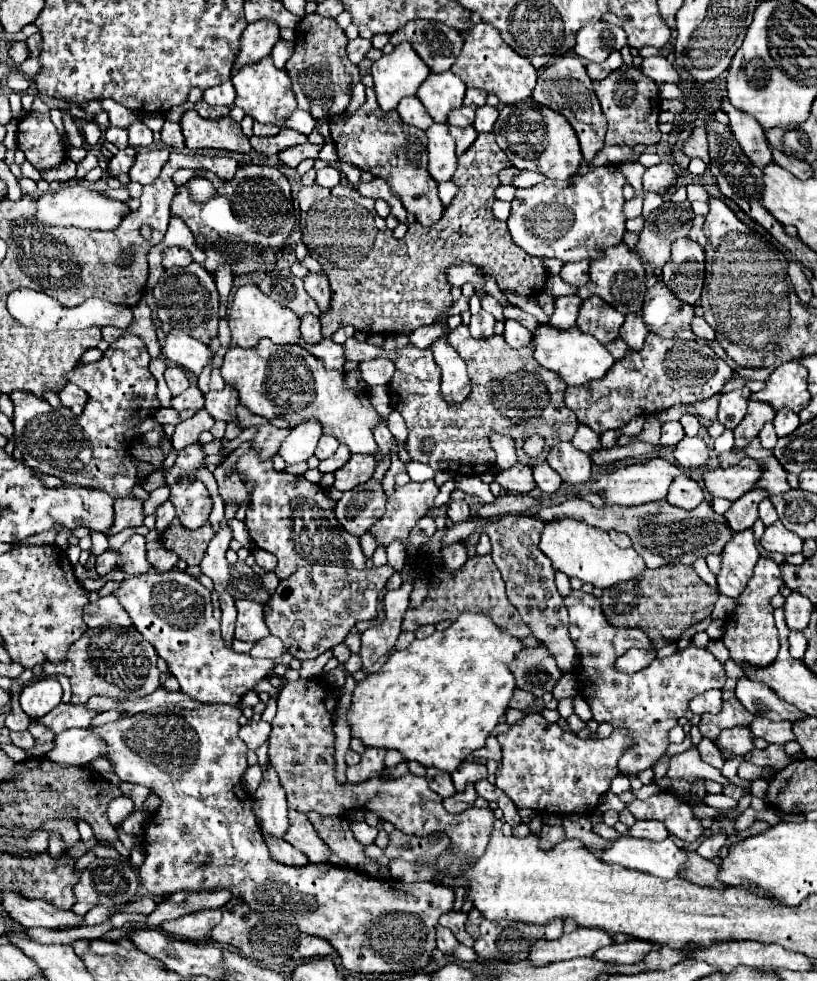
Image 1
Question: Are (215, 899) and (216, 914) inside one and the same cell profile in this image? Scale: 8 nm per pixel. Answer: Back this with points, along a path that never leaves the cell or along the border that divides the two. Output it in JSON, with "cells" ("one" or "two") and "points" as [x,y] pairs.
{"cells":"two","points":[[159,929],[160,924],[166,920],[181,918],[186,914],[199,912],[200,910],[222,909]]}

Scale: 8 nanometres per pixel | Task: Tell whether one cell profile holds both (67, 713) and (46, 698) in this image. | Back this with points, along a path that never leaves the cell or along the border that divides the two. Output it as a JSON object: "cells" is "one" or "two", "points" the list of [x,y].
{"cells":"two","points":[[39,720],[42,716],[49,714],[52,710],[54,710],[54,708],[56,708],[56,706],[59,706],[62,703]]}

